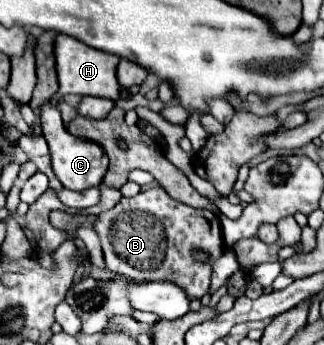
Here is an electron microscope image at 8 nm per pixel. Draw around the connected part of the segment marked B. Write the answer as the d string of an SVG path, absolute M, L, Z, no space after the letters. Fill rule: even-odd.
M162 188L122 198L112 210L102 212L92 228L100 238L108 270L138 282L174 282L176 286L182 286L192 300L202 298L208 292L210 266L220 258L224 244L220 220L214 212L186 206L170 198ZM196 248L208 252L210 260L204 264L196 262L192 256L192 250Z

